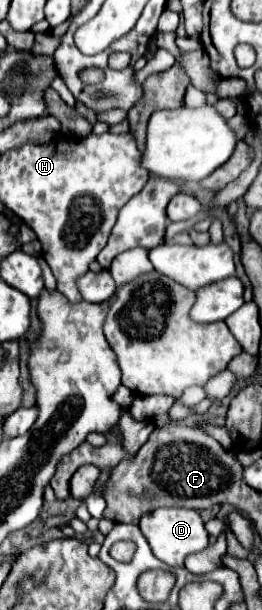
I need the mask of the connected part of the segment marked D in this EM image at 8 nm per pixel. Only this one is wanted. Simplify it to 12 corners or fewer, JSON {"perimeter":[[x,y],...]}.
{"perimeter":[[158,508],[140,520],[152,554],[184,566],[208,548],[196,510]]}

